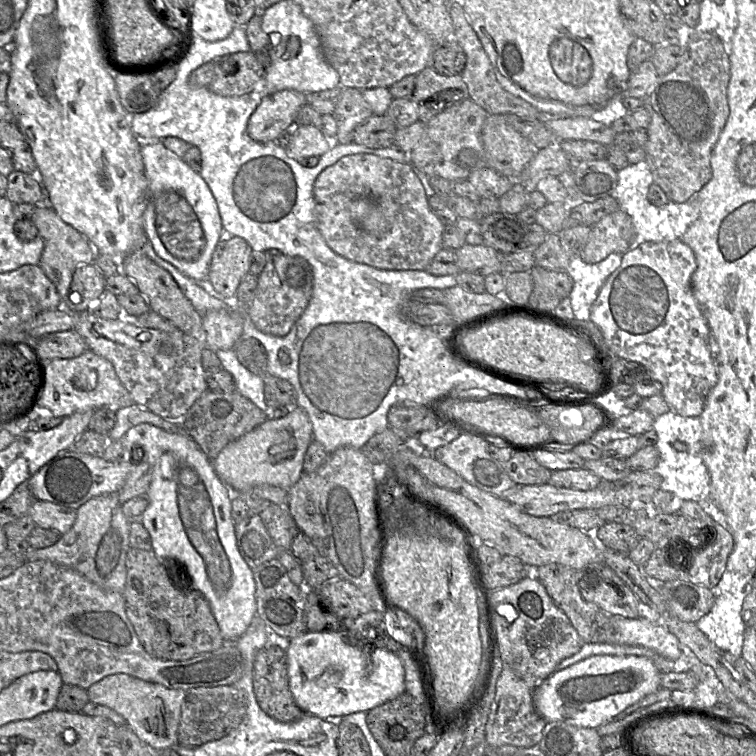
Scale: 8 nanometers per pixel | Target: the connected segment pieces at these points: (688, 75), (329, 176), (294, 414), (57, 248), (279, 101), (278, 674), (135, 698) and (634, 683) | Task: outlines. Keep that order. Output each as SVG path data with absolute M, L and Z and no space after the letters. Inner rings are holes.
M684 23L682 29L677 31L681 31L681 44L678 45L683 45L686 47L688 51L688 58L667 75L660 76L651 93L645 97L644 108L649 112L651 116L651 122L647 128L648 141L643 148L646 152L645 161L649 165L649 169L652 173L654 181L653 183L657 184L664 191L670 201L675 203L685 203L695 193L700 191L701 188L711 179L711 155L726 124L730 112L727 98L727 89L731 73L729 56L727 55L720 38L715 33L694 31L693 28L686 27Z
M366 153L344 156L317 176L313 195L318 229L330 248L348 260L383 270L425 270L434 256L443 248L442 236L445 225L431 210L425 188L410 162L401 163ZM360 197L372 198L381 205L390 224L389 231L384 235L374 236L352 219L350 204Z
M294 406L285 417L268 418L252 431L229 442L210 460L233 495L248 493L254 486L263 484L289 489L303 472L304 455L312 440L313 427L309 416L304 409Z
M35 205L30 221L36 226L39 236L44 241L39 266L63 299L68 293L76 268L83 264L94 263L96 251L79 231L63 221L50 205Z
M292 89L256 96L259 103L248 120L247 133L259 143L275 141L283 131L296 125L297 114L307 103L305 93Z
M272 636L272 641L256 654L253 664L253 689L260 708L274 720L283 723L297 722L305 713L295 701L289 687L288 660L285 652L289 640Z
M128 674L108 675L87 689L89 701L107 706L121 715L125 724L145 743L159 752L178 746L178 727L186 692Z
M599 655L555 671L540 682L533 695L537 712L547 721L596 729L660 686L661 672L646 657Z

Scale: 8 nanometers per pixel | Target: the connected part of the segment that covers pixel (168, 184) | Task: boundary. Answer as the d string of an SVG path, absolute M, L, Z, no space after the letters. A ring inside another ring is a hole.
M161 140L142 141L141 153L149 184L148 204L143 214L143 227L155 253L182 274L196 281L210 295L215 295L208 275L215 248L226 234L217 202L208 184L200 173L195 172L182 158L167 149Z

